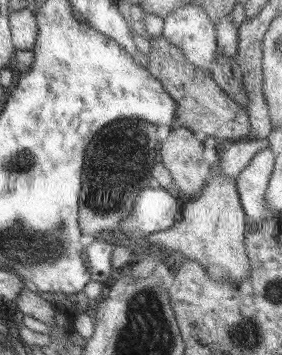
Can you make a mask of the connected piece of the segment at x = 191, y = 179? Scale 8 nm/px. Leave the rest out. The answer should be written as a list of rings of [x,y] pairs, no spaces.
[[[173,126],[169,136],[159,144],[159,156],[161,164],[169,170],[179,194],[189,194],[191,198],[195,198],[205,188],[209,180],[209,164],[203,158],[203,140],[197,134],[193,134],[187,128]]]

